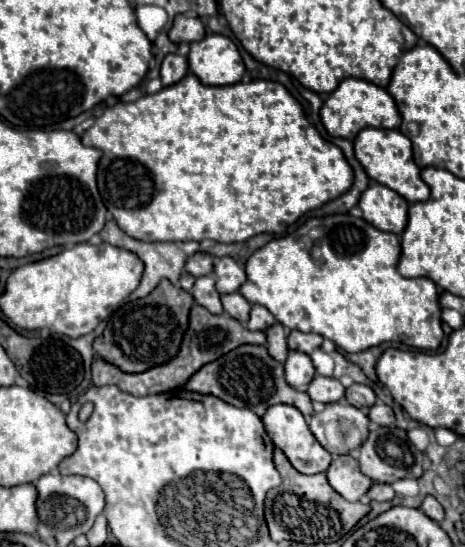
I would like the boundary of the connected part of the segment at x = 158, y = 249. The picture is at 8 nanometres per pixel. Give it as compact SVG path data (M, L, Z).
M108 218L108 224L100 232L104 236L104 242L112 246L126 248L134 252L144 262L144 274L140 280L140 286L129 296L130 301L148 296L162 278L168 278L172 284L178 282L180 272L188 260L188 256L174 244L174 242L142 242L118 228L118 224Z

